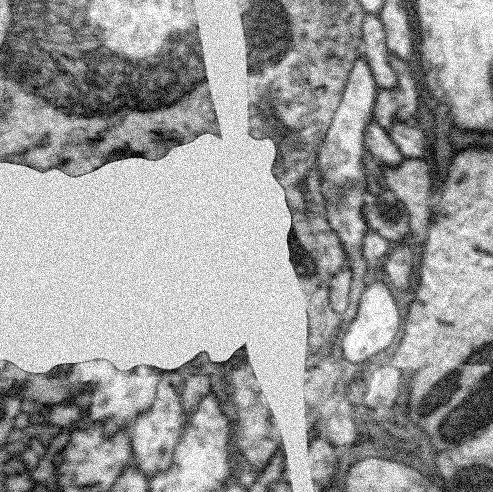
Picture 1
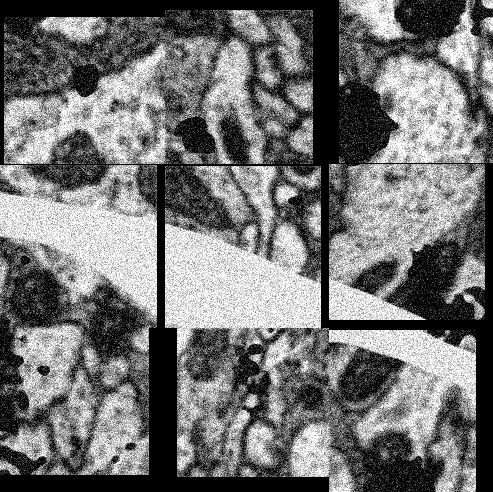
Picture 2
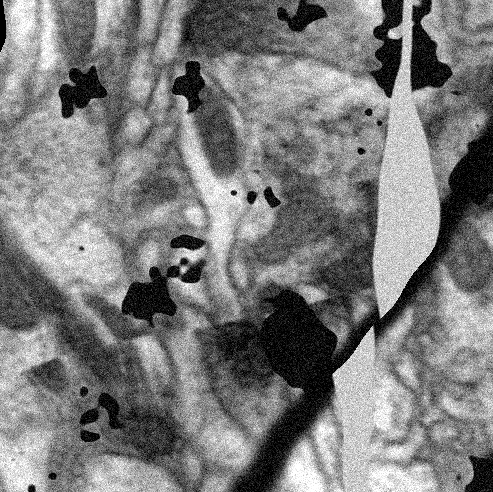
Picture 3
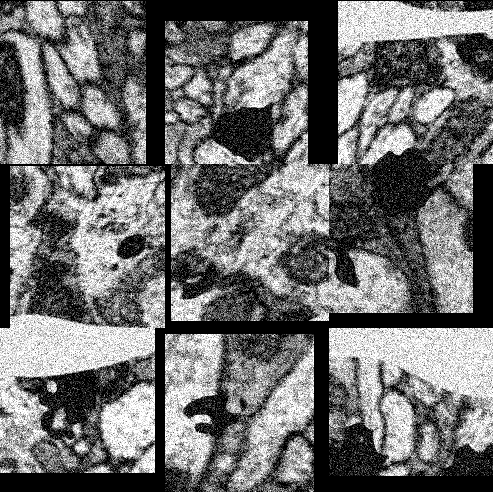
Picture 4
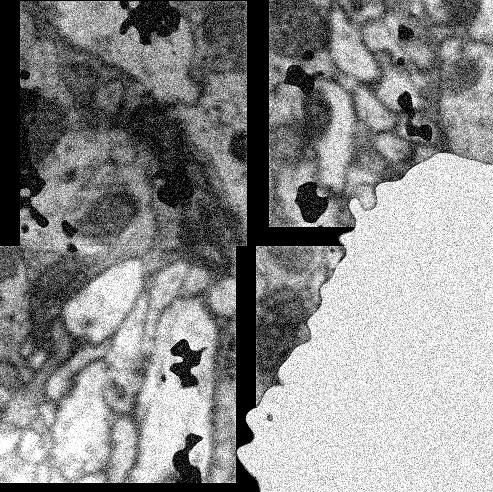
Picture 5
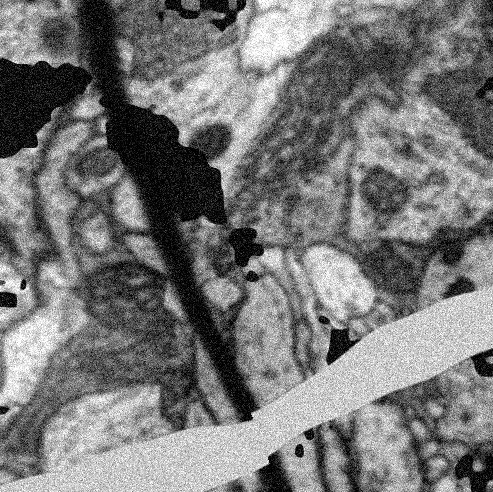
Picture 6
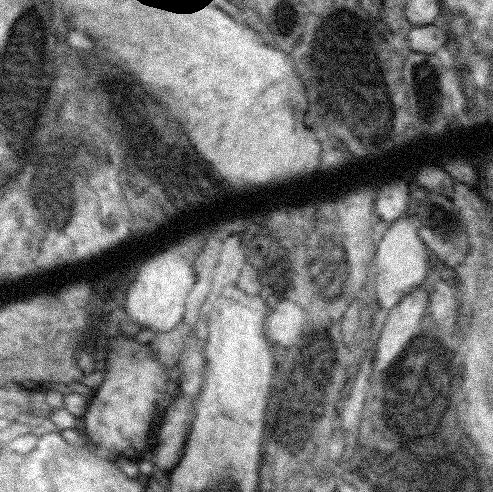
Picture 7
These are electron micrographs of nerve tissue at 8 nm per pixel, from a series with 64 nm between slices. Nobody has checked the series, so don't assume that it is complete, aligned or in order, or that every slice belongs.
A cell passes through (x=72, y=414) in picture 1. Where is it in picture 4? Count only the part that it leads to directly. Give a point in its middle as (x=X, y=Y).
(x=249, y=42)

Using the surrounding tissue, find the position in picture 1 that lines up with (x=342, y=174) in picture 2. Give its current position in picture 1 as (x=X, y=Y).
(x=429, y=242)

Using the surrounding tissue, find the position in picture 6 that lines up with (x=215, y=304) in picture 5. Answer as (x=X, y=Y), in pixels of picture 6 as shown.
(x=241, y=299)

